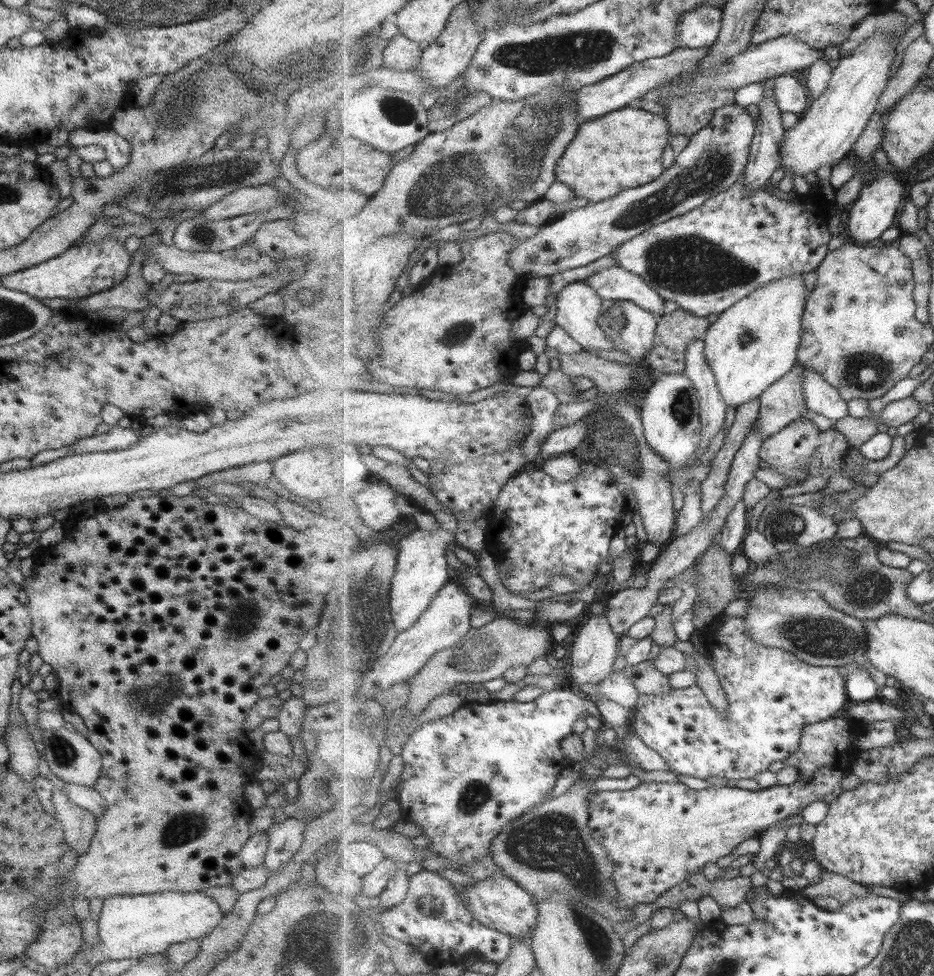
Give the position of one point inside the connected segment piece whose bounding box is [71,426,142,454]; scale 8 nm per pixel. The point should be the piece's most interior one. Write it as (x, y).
(118, 438)

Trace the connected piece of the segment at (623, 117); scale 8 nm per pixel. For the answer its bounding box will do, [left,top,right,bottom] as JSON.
[559,105,674,204]

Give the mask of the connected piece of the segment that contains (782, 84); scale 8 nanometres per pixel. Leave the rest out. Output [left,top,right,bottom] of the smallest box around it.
[776,74,812,118]

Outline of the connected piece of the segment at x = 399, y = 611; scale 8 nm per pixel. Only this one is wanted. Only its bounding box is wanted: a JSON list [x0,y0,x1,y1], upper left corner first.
[392,527,458,632]

